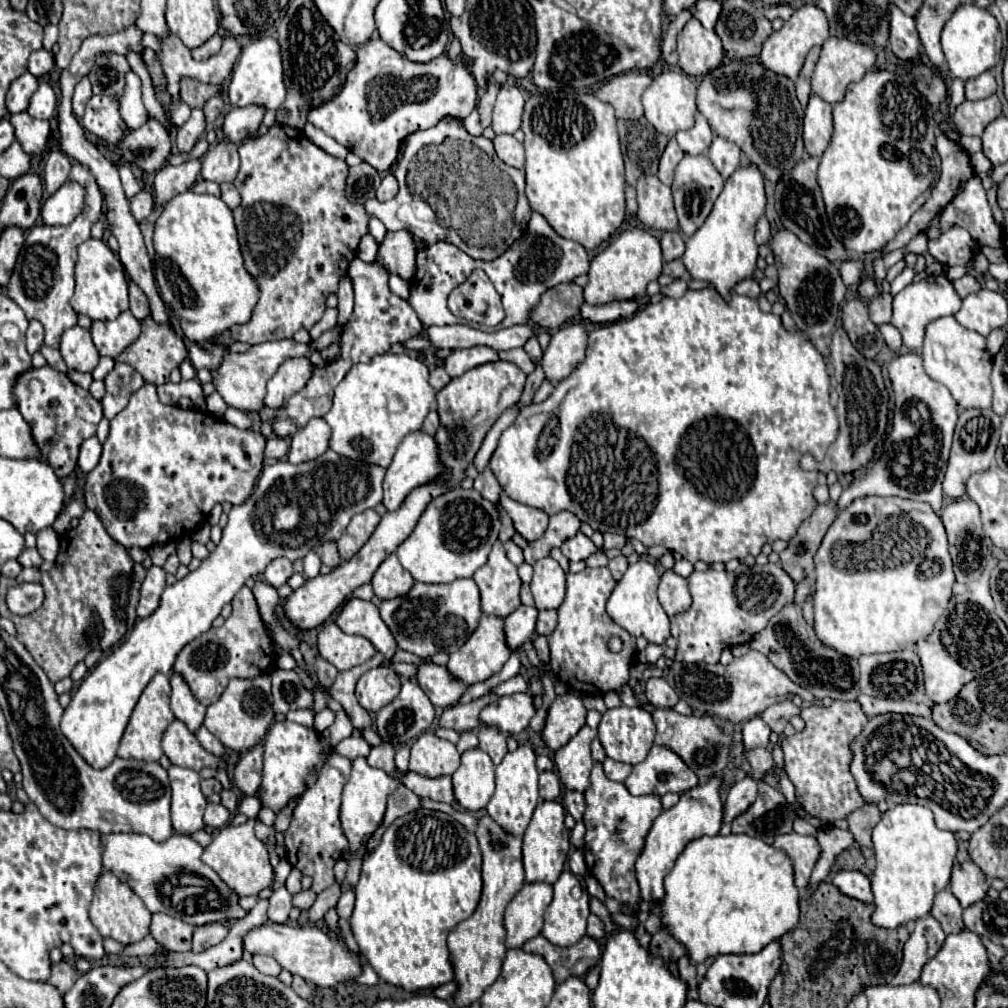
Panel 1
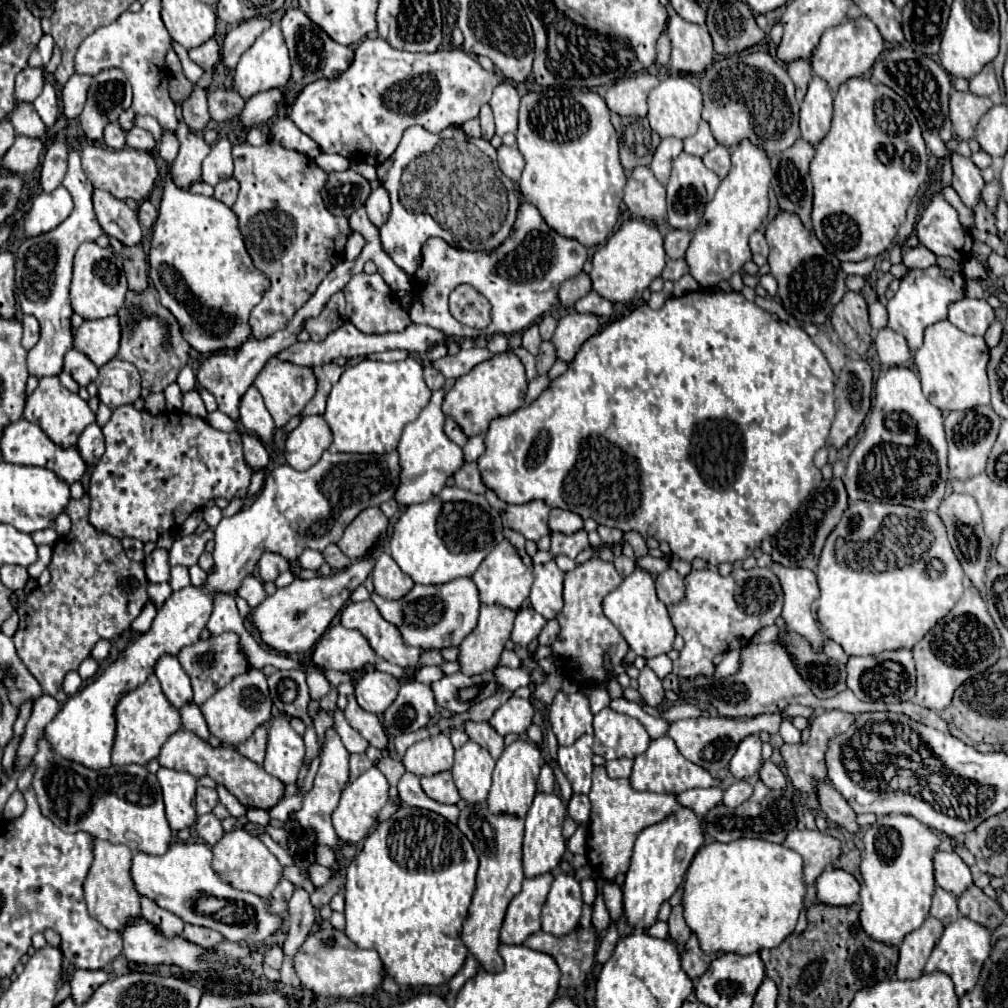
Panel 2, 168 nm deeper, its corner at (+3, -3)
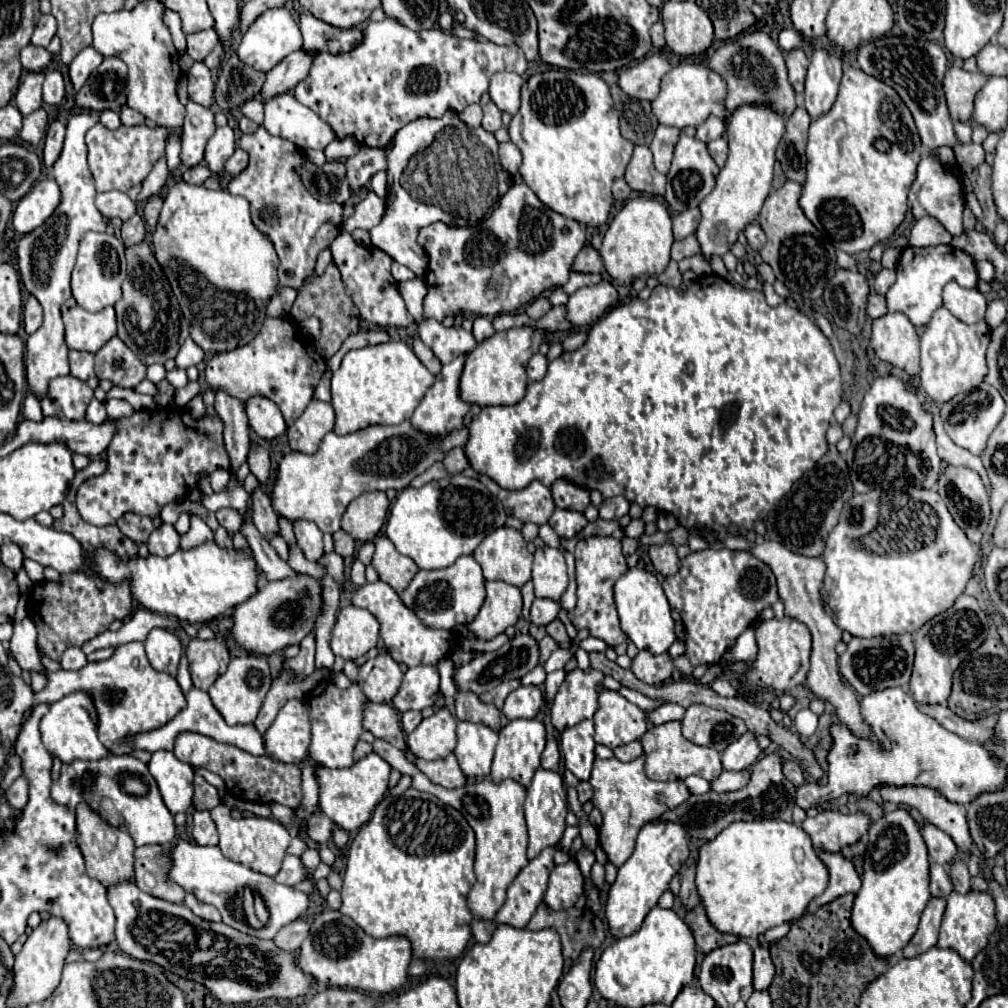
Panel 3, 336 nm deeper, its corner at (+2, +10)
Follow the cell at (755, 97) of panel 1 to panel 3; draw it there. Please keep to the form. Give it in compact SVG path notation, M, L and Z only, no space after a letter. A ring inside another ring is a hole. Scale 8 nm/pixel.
M763 31L745 33L737 39L725 41L711 55L709 67L711 71L719 73L721 79L727 83L727 97L723 101L727 115L733 115L743 105L765 105L785 117L793 115L793 111L797 109L797 95L789 83L783 53Z

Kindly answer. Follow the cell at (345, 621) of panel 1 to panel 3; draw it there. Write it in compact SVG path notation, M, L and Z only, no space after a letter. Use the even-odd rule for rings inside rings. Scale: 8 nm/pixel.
M383 581L377 583L367 583L363 587L357 589L357 593L353 595L351 603L355 607L367 609L369 613L373 613L381 625L381 639L385 643L385 647L389 649L391 657L397 663L405 663L407 667L417 667L417 665L435 665L441 657L449 657L451 649L455 645L455 637L453 631L445 631L445 629L429 629L425 627L411 609L407 609L401 601L399 595ZM441 643L443 643L443 653L441 653Z

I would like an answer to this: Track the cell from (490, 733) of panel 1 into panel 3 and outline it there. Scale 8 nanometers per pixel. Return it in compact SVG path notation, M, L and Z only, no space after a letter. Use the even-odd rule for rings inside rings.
M457 691L455 697L455 709L457 709L457 719L459 721L473 721L473 723L483 723L491 727L493 731L501 729L499 721L499 709L487 703L481 703L475 693L463 693Z

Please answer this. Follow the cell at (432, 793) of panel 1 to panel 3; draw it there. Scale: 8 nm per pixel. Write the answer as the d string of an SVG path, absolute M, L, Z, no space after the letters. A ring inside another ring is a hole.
M447 755L445 759L435 759L435 761L415 759L415 765L435 785L441 785L445 789L457 789L465 785L465 775L461 773L459 763L453 755Z

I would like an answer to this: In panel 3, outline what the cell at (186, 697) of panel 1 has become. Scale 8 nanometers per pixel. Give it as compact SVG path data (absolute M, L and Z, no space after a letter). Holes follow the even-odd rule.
M153 629L145 639L145 651L149 663L157 671L177 677L179 661L183 657L183 645L173 633L169 633L167 629Z

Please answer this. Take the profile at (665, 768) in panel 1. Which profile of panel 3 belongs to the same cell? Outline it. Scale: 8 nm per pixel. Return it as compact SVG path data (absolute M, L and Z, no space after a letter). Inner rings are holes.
M671 721L671 723L663 723L647 729L647 733L641 737L641 745L645 753L645 773L653 781L675 781L675 779L685 779L689 775L699 775L707 781L713 781L723 771L721 755L715 749L699 747L687 741L681 735L679 721Z

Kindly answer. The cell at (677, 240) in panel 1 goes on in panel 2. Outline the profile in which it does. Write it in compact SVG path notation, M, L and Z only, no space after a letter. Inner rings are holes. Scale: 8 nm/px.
M670 230L664 238L664 248L668 258L672 260L684 258L686 248L690 246L690 240L692 240L692 234L688 230Z

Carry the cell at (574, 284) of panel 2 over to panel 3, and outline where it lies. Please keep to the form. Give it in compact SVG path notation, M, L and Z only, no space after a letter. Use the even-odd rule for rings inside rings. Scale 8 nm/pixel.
M585 245L583 251L575 257L571 269L577 271L577 273L601 273L603 263L601 263L601 257L599 257L597 249L593 249L591 245Z

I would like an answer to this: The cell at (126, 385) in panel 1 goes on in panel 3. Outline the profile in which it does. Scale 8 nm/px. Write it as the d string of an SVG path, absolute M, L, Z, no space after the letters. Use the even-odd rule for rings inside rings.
M113 337L95 353L95 375L107 379L119 387L135 387L145 379L145 365L119 341Z

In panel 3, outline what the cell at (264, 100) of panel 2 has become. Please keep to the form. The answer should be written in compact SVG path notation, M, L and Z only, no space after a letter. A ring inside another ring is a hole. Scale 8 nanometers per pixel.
M303 49L291 53L291 57L285 57L279 65L275 65L275 69L267 73L267 79L261 87L261 97L267 101L293 89L299 81L303 81L303 77L307 77L311 61L313 53L307 53Z

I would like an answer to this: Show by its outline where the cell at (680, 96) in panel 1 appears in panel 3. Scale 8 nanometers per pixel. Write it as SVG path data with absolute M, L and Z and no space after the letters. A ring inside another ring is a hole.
M691 63L691 65L677 65L673 67L663 79L661 79L661 91L657 99L651 103L653 105L653 115L661 125L671 125L671 127L697 127L701 125L711 113L717 117L725 117L723 111L723 101L725 97L725 85L723 79L713 73L711 69Z

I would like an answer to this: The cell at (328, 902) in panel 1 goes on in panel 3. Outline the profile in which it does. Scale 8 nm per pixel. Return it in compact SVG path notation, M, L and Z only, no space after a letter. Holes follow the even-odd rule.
M383 739L373 741L373 751L379 753L393 769L411 775L411 787L417 791L425 793L435 793L443 803L451 805L457 809L467 823L473 827L477 835L477 855L475 855L475 875L477 883L471 887L467 895L467 907L473 915L473 919L483 919L483 921L495 921L495 913L501 909L505 901L505 891L511 885L511 881L517 877L519 869L523 869L529 859L527 859L527 827L523 819L523 803L525 803L525 787L519 785L517 781L503 781L499 785L483 779L475 783L467 783L465 787L459 789L443 789L439 785L433 785L415 765L405 757L403 751L395 749Z

